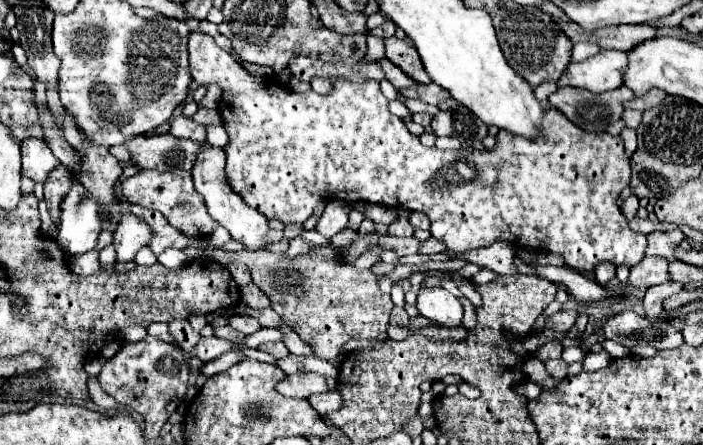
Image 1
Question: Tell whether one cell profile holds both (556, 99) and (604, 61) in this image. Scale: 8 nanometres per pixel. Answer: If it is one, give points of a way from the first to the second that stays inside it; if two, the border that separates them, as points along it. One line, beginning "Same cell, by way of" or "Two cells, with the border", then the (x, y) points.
Two cells, with the border (559, 88), (567, 86), (577, 87), (586, 89), (590, 93), (600, 94), (616, 90), (624, 84)

